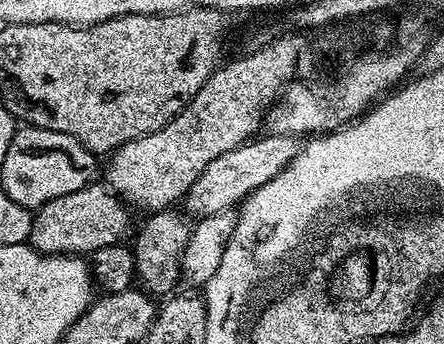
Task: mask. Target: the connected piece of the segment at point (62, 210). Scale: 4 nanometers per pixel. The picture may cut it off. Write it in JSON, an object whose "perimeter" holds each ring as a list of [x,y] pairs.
{"perimeter":[[[93,182],[82,190],[74,190],[74,194],[62,194],[62,198],[54,198],[50,202],[46,202],[41,208],[35,209],[27,243],[48,256],[93,254],[104,245],[117,243],[121,239],[120,235],[128,228],[130,212],[124,201],[119,199],[111,188],[103,183],[100,184]]]}

